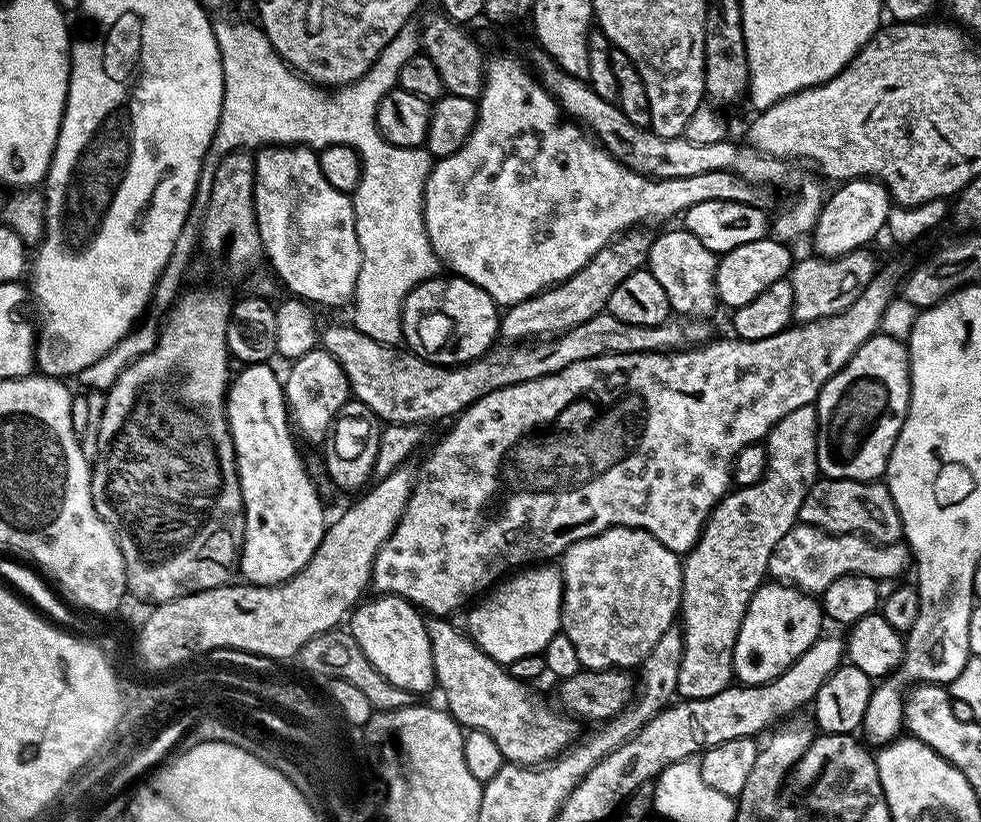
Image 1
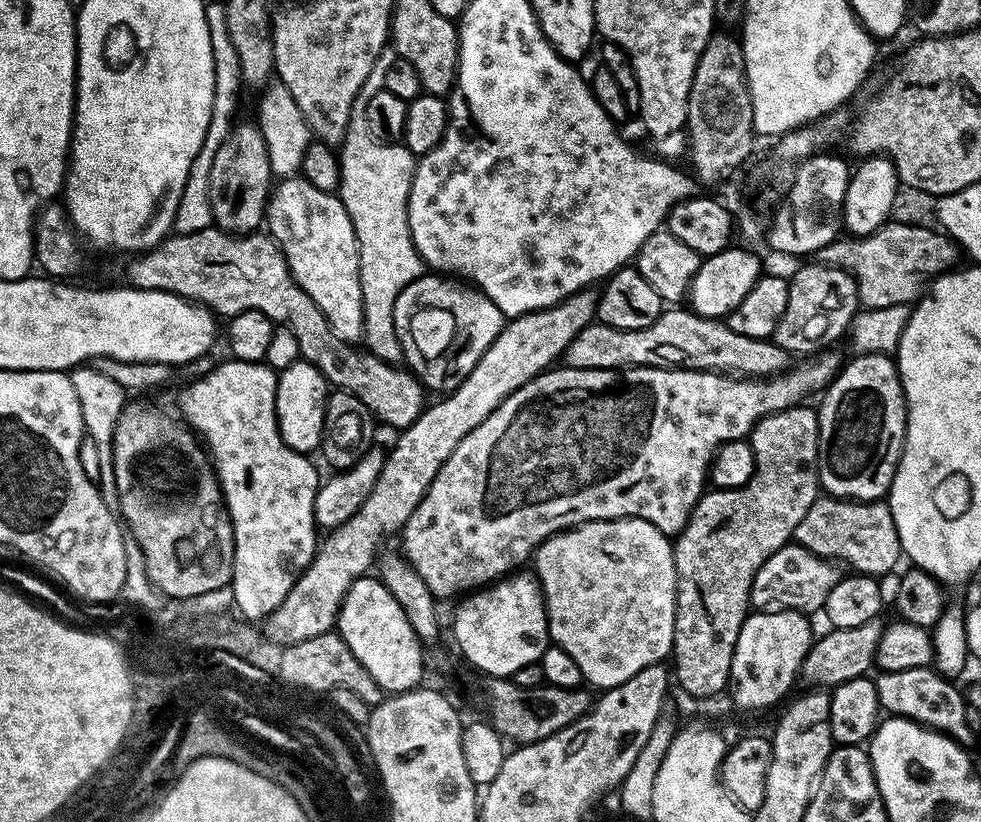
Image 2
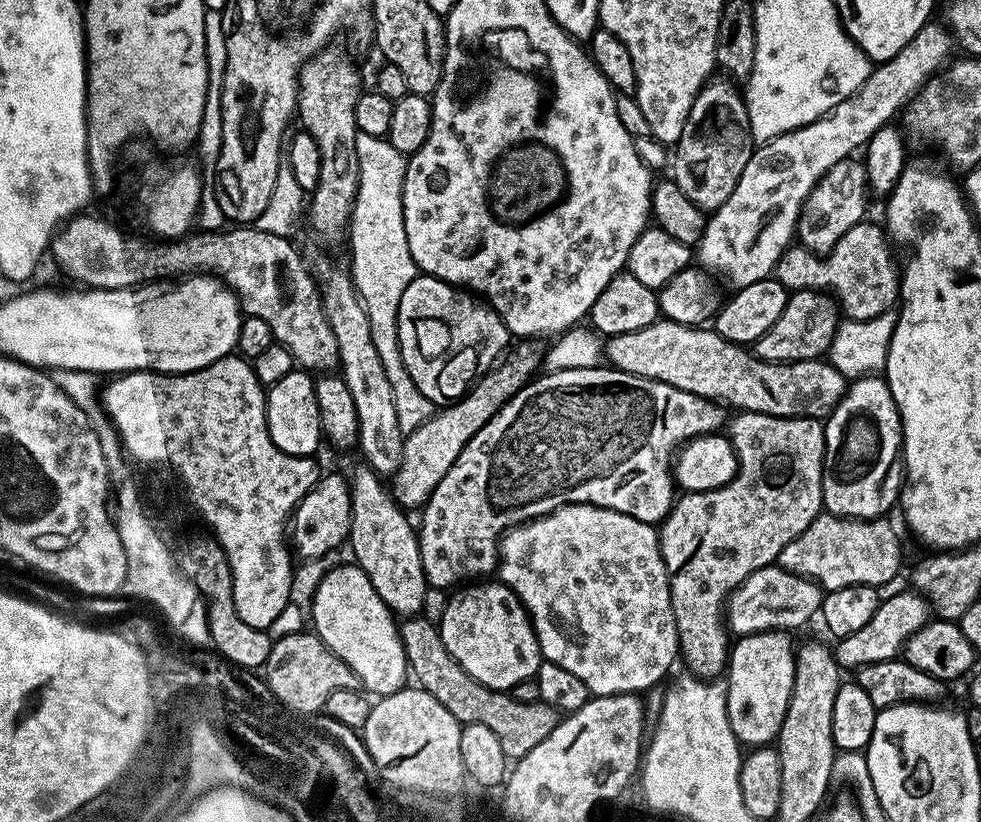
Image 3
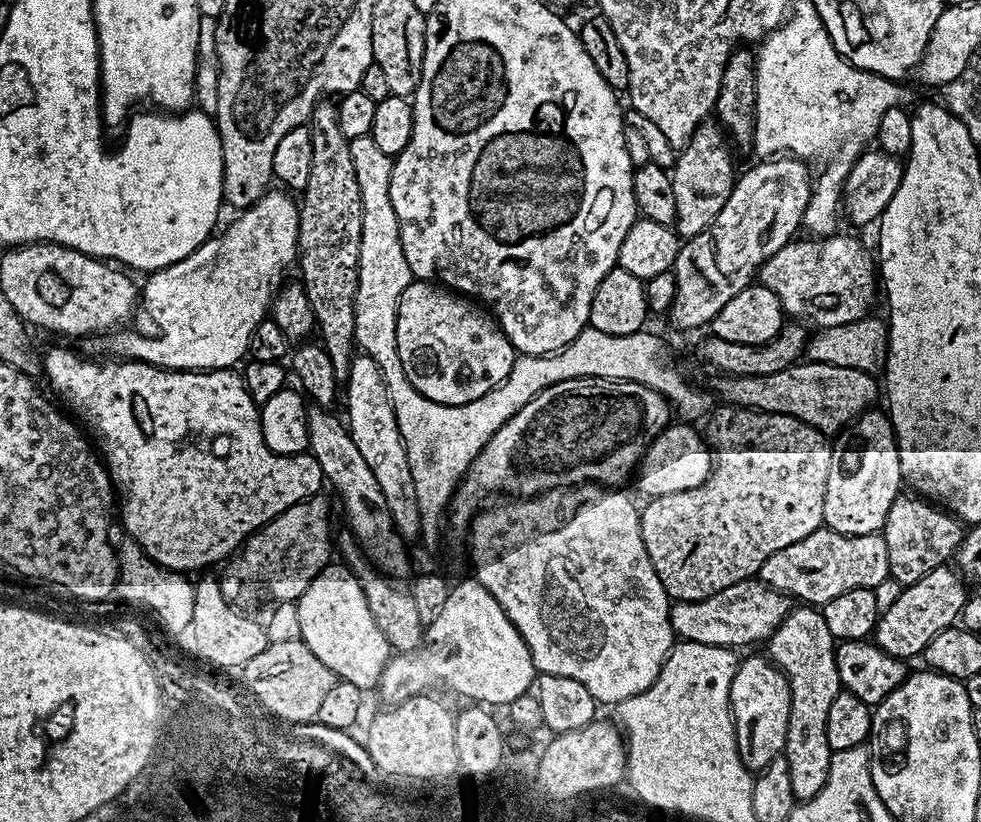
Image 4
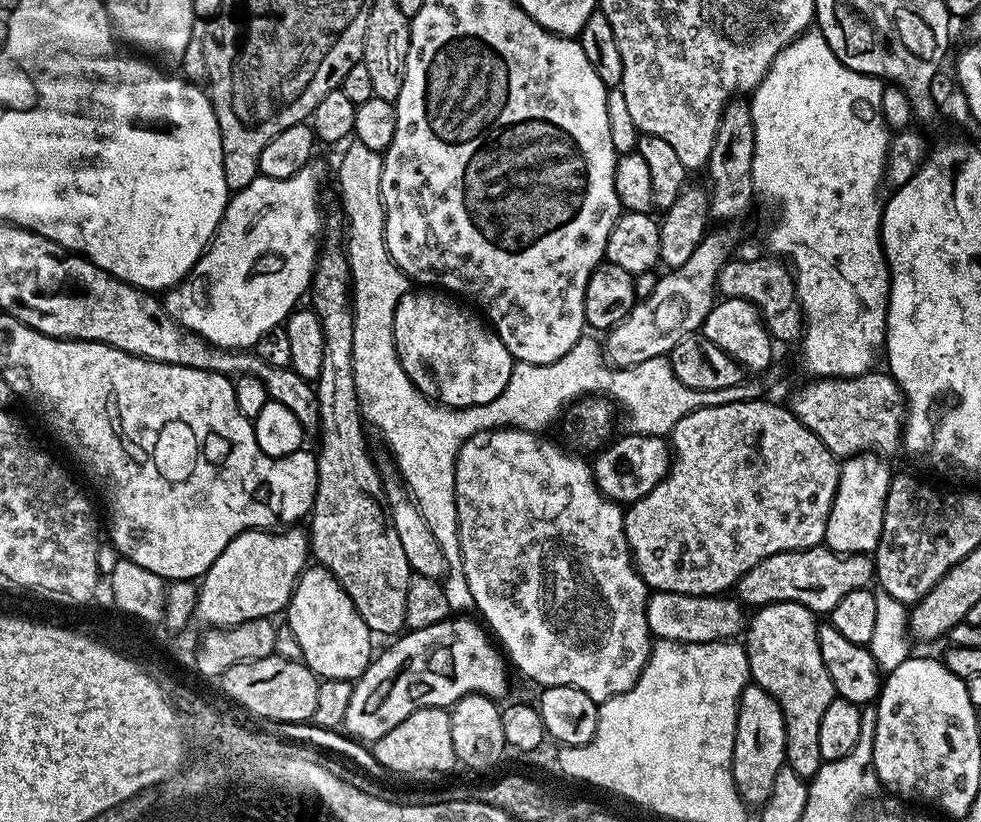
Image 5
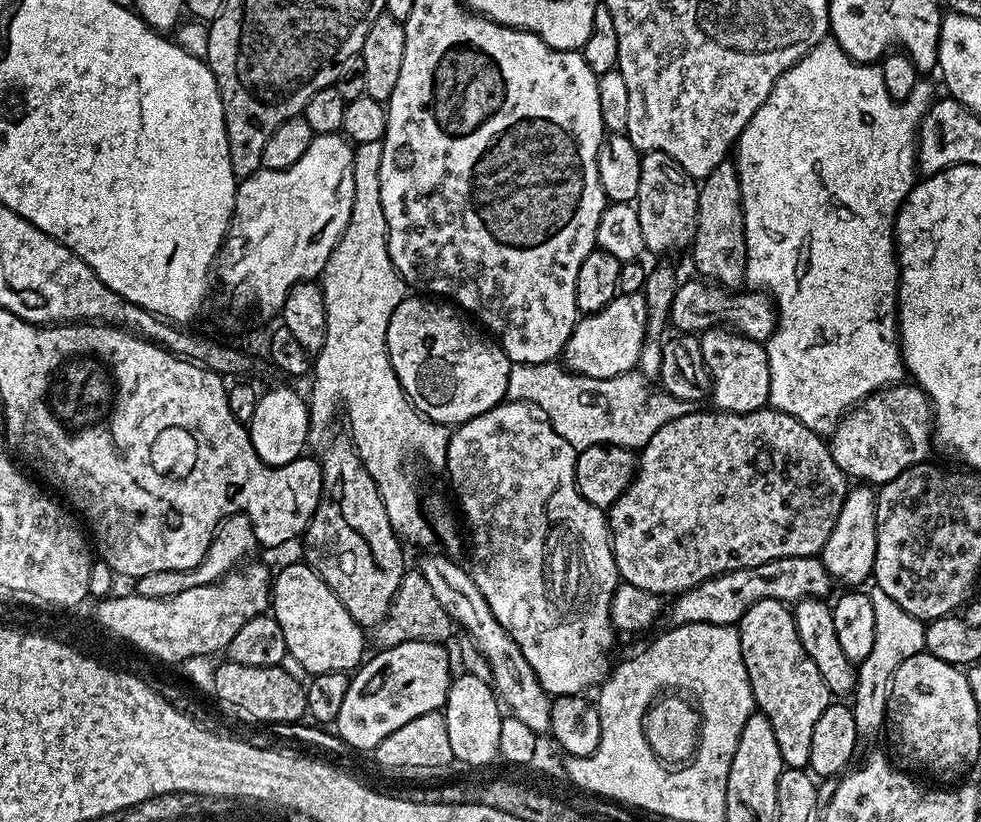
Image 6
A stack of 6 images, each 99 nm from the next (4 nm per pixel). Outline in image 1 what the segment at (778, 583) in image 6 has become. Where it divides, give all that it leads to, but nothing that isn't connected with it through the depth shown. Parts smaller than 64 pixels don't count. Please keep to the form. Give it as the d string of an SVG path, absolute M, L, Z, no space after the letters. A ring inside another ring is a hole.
M817 479L806 498L802 498L799 523L821 528L824 532L854 532L857 536L875 540L877 544L897 543L904 534L898 506L894 506L894 498L890 498L887 483L880 480Z

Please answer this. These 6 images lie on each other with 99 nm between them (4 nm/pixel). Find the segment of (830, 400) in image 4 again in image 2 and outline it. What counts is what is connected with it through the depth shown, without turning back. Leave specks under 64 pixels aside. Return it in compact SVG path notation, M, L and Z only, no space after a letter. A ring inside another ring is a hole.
M672 306L669 310L661 311L658 319L642 330L622 330L609 324L593 322L586 326L570 342L563 354L562 360L569 368L582 370L598 370L599 368L697 368L699 372L723 372L735 374L740 378L767 378L783 372L789 367L790 353L782 350L771 339L759 340L746 338L746 334L734 334L723 319L711 320L689 310L684 306Z

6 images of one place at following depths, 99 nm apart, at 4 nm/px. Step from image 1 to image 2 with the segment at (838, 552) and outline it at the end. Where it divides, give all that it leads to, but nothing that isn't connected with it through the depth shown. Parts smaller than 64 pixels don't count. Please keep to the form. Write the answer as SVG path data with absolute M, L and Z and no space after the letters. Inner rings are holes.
M789 542L770 554L770 558L766 558L766 562L758 570L752 583L751 607L756 610L793 608L795 612L805 614L819 613L841 575L841 569L833 561L824 560L802 545Z

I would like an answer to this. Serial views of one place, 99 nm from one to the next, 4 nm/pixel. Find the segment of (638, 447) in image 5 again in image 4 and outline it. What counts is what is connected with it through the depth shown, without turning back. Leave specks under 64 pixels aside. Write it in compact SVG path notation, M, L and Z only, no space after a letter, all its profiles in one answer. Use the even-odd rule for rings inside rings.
M672 422L652 439L650 446L644 452L644 457L640 459L638 471L634 476L634 481L636 480L644 498L678 494L682 490L694 490L694 486L702 486L702 482L706 482L706 478L710 478L714 467L714 453L707 439L701 433L699 436L692 428L695 427L688 422Z

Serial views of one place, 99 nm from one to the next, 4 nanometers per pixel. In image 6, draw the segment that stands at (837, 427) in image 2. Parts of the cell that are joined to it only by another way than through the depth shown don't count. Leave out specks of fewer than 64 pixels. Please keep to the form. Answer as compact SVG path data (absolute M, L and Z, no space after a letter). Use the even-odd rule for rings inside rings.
M868 486L856 487L849 491L847 498L842 502L838 522L834 522L834 530L830 538L826 538L826 546L819 555L833 581L840 583L841 580L844 586L863 585L860 583L873 575L875 566L877 493Z

